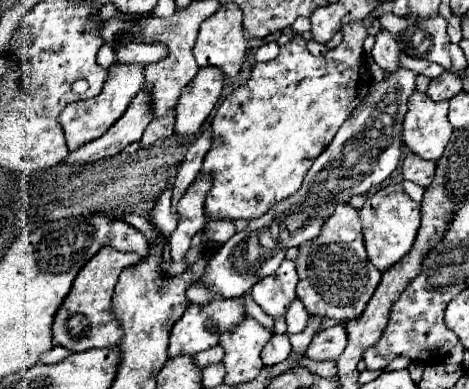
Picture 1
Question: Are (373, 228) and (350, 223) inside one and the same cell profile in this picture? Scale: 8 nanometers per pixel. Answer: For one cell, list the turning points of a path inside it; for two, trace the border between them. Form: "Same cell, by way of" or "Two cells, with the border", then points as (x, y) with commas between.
Two cells, with the border (359, 211), (368, 258), (383, 273)

